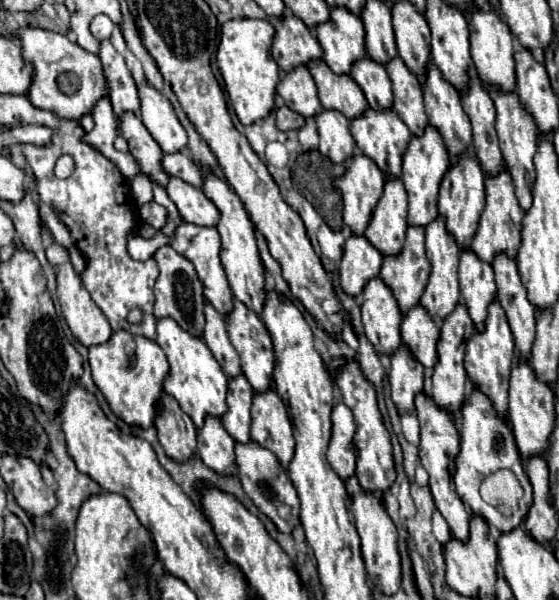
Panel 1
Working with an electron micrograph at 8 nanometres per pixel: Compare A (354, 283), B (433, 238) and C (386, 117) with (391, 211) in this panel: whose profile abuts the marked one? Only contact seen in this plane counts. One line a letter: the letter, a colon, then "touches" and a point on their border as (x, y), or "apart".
A: touches (373, 245)
B: apart
C: touches (393, 176)

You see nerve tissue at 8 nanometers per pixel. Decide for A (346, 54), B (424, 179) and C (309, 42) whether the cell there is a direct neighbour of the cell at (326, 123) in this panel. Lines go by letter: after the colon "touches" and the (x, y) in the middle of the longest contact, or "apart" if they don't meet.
A: apart
B: apart
C: apart

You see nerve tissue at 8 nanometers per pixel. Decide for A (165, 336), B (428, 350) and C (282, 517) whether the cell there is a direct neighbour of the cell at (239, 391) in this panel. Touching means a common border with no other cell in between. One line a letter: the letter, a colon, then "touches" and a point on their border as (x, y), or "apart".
A: touches (224, 399)
B: apart
C: touches (242, 440)

